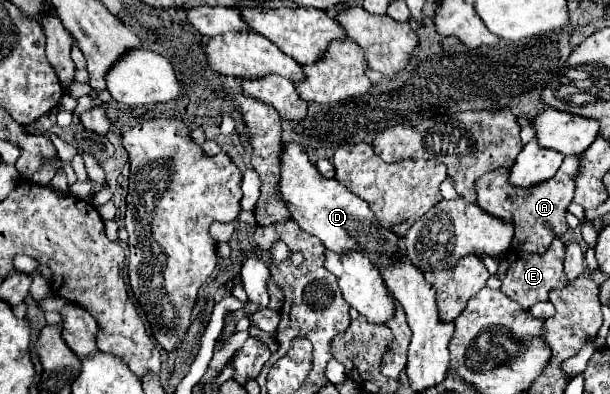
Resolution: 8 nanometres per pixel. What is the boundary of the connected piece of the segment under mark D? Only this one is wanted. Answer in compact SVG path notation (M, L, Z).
M282 142L280 194L282 200L286 200L290 218L296 220L304 232L320 238L328 250L334 250L338 254L360 250L372 260L372 264L388 264L396 254L400 254L398 236L392 230L384 230L376 222L372 210L362 198L346 190L338 180L324 178L316 166L310 164L308 154L298 142Z

